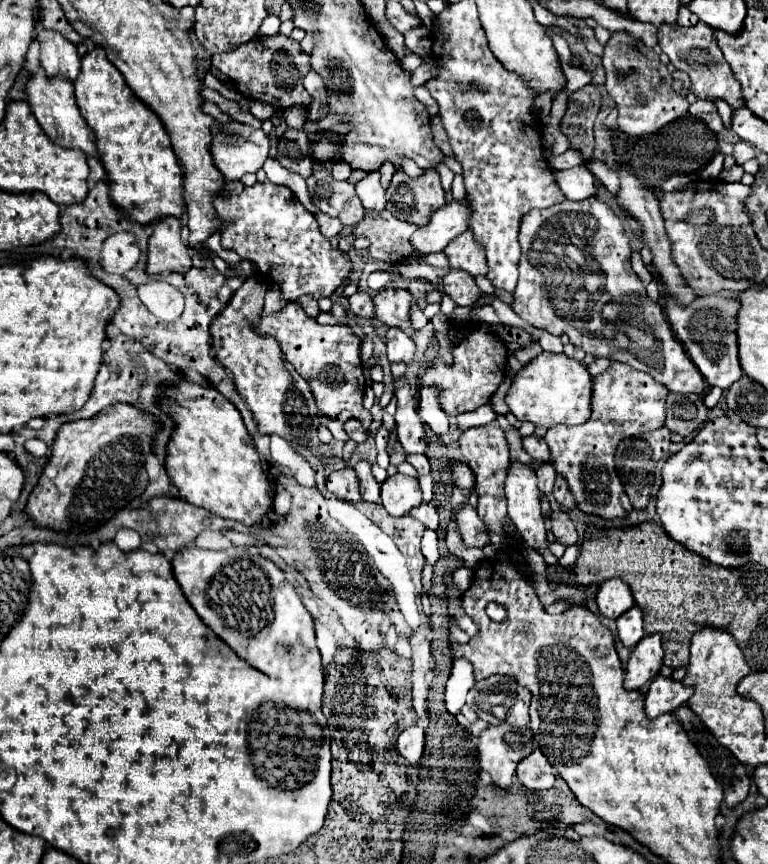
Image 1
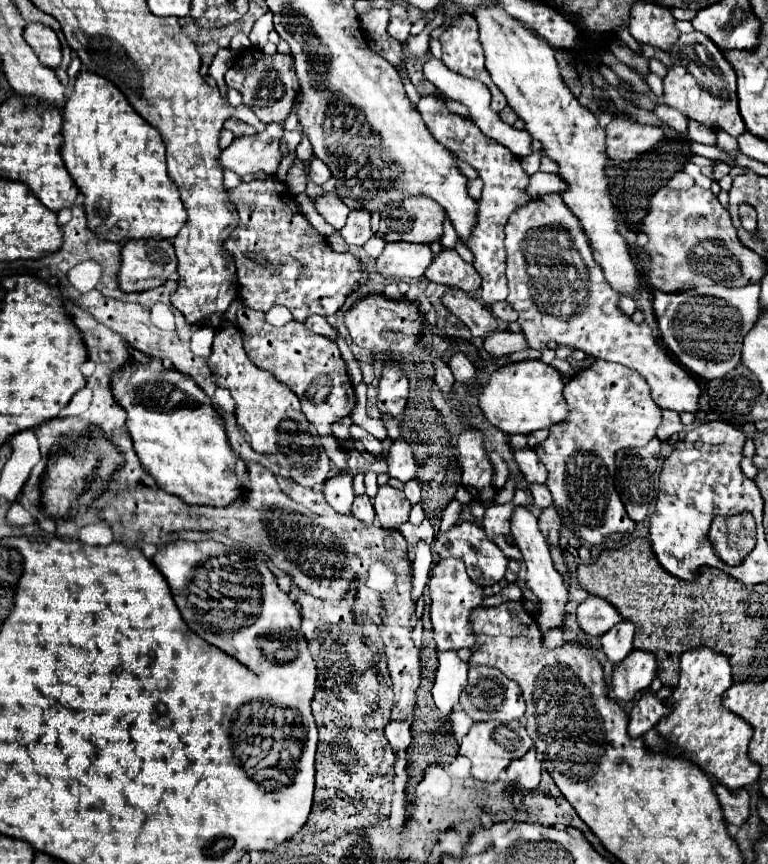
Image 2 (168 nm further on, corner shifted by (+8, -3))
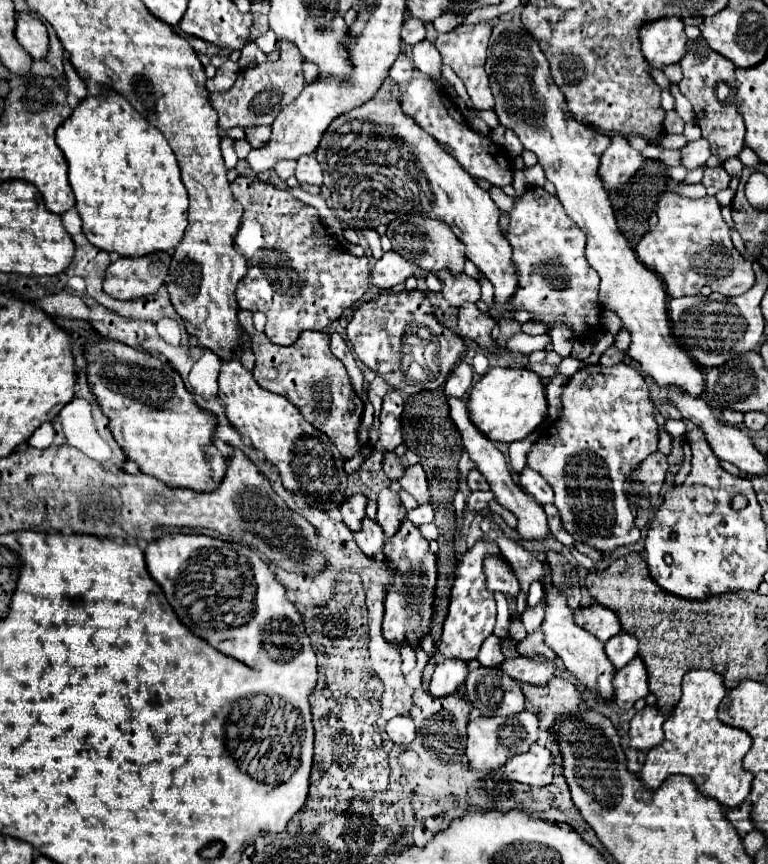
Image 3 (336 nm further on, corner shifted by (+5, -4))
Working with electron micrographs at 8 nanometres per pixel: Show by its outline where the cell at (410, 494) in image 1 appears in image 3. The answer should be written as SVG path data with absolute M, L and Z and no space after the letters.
M383 488L379 492L377 504L379 504L379 508L377 508L377 522L379 522L379 526L383 528L383 532L387 536L393 536L399 530L399 524L405 520L407 510L401 504L399 494L389 490L389 488Z

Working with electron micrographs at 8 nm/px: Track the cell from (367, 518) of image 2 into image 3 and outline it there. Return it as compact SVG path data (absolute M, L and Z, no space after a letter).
M365 516L361 530L355 532L355 542L367 556L377 556L383 548L383 530L379 528L377 520L371 520L369 516Z

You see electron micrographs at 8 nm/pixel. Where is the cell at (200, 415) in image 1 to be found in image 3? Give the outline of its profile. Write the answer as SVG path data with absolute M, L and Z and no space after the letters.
M91 342L87 344L87 376L89 388L97 396L101 410L109 418L111 432L129 460L137 462L141 472L155 476L171 488L191 488L195 492L211 492L219 488L225 476L227 460L213 446L213 432L217 428L217 416L199 408L193 394L185 388L179 372L157 356L147 354L141 348L131 348L121 342Z

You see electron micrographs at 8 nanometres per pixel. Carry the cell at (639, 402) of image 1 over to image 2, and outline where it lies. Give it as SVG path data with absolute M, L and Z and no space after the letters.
M596 361L592 367L572 377L570 383L564 387L564 399L570 413L562 423L550 429L548 439L536 447L536 455L548 469L546 487L552 493L554 507L562 517L562 525L570 529L576 537L592 545L600 545L608 537L618 537L618 535L622 537L634 531L634 523L628 517L614 487L614 471L616 471L614 459L618 449L644 447L656 435L656 429L662 419L662 411L656 407L656 403L652 403L648 383L640 373L636 373L630 367L608 363L608 361Z

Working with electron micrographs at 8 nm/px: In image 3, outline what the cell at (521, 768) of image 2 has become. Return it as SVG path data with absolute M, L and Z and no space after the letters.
M533 744L529 752L507 760L503 770L511 780L517 780L535 788L547 786L553 780L551 752L547 748L541 748L539 744Z

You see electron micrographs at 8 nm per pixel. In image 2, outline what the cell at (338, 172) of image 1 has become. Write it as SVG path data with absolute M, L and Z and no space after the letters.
M312 159L310 167L308 167L308 179L316 185L322 185L324 181L330 179L330 169L324 165L324 161L320 159Z

